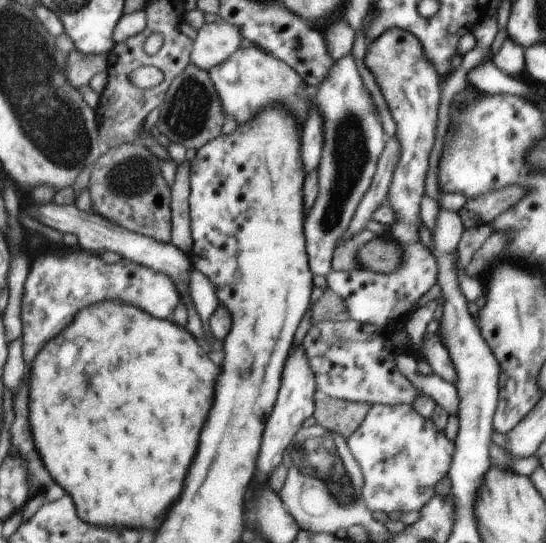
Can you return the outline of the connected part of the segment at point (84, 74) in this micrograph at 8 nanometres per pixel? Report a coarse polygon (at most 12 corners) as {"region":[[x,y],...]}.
{"region":[[108,53],[87,55],[68,55],[68,80],[76,88],[90,85],[106,71]]}

